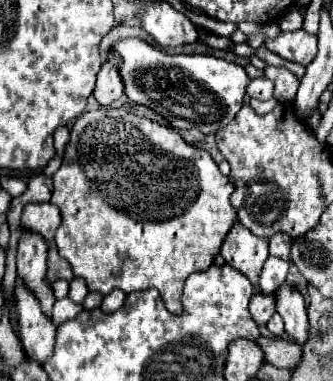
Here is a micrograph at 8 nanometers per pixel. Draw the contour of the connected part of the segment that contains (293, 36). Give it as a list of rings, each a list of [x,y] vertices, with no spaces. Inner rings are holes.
[[[293,31],[293,33],[281,33],[277,39],[267,41],[265,43],[269,51],[273,51],[275,55],[299,63],[303,67],[307,67],[317,53],[317,37],[309,35],[305,31]]]

